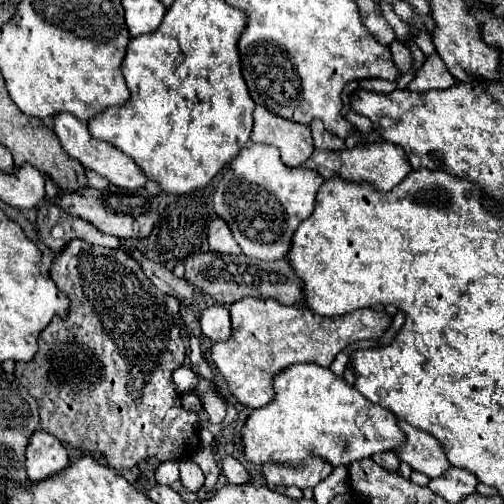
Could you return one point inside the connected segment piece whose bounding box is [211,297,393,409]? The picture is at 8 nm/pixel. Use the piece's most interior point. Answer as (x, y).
(267, 337)

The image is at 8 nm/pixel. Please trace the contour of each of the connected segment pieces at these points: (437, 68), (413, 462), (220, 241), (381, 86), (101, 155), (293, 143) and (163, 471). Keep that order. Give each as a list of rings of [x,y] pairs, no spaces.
[[[431,55],[431,57],[425,59],[417,77],[409,83],[409,89],[425,93],[425,91],[431,91],[431,89],[451,87],[453,83],[455,83],[455,79],[449,75],[445,63],[437,55]]]
[[[399,421],[399,427],[405,431],[407,441],[403,447],[397,449],[397,457],[405,463],[409,463],[411,469],[425,473],[427,477],[443,475],[451,463],[445,457],[445,451],[437,439],[431,437],[431,433],[421,431],[407,421]]]
[[[215,217],[211,227],[209,227],[209,247],[215,253],[225,253],[225,255],[241,255],[241,247],[237,245],[237,241],[231,235],[231,229],[227,227],[227,223],[221,217]]]
[[[363,79],[363,81],[359,81],[359,87],[367,89],[367,91],[375,91],[375,93],[391,93],[397,89],[395,83],[385,81],[385,79]]]
[[[59,113],[55,119],[53,119],[53,125],[55,125],[55,133],[65,149],[65,153],[69,153],[69,157],[77,159],[85,169],[91,169],[103,177],[107,177],[115,187],[121,187],[121,189],[141,189],[145,183],[147,183],[147,177],[145,173],[137,167],[137,163],[121,153],[117,147],[111,147],[107,141],[101,141],[101,139],[95,139],[91,133],[87,133],[87,125],[77,121],[77,117],[69,115],[69,113]]]
[[[261,105],[255,107],[255,125],[253,125],[253,133],[251,133],[251,141],[253,143],[263,143],[263,145],[273,145],[281,151],[281,161],[287,167],[299,167],[303,165],[311,153],[313,153],[313,137],[311,137],[311,129],[301,125],[301,123],[293,123],[293,121],[281,121],[281,117],[265,111]]]
[[[165,461],[157,467],[155,471],[155,481],[159,485],[167,485],[171,487],[173,491],[181,491],[183,485],[179,481],[179,467],[177,467],[177,461]]]

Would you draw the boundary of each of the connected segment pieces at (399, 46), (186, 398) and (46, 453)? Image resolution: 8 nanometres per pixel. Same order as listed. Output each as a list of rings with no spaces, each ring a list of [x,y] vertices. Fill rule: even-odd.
[[[395,39],[391,43],[391,53],[393,53],[393,59],[395,59],[397,67],[401,69],[401,73],[409,73],[413,69],[413,55],[411,55],[411,49],[405,41]]]
[[[186,393],[181,395],[181,403],[184,409],[198,413],[201,408],[201,401],[193,393]]]
[[[39,429],[33,433],[27,445],[27,477],[31,483],[39,483],[43,479],[53,477],[69,465],[67,451],[57,437],[41,433]]]

